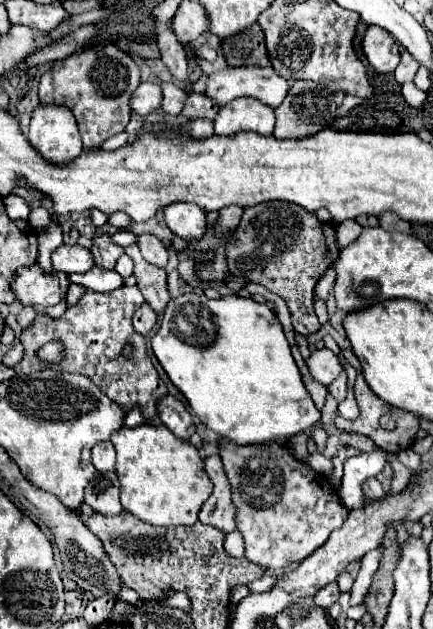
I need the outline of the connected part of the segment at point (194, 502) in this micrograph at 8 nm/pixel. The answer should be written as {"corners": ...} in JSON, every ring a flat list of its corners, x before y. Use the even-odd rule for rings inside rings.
{"corners":[[148,423,134,429,122,427,112,433,110,441,118,453,116,475,120,479,120,501,124,511,160,527,174,527,166,523,196,523,202,503,212,493,212,481,204,471,204,461,196,447,172,435,166,427]]}

